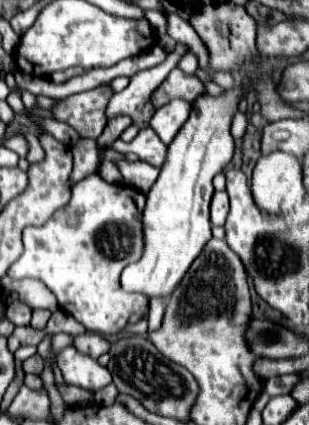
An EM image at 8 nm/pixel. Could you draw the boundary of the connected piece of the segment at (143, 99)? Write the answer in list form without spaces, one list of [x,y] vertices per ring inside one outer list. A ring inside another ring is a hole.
[[[177,45],[177,49],[169,53],[161,65],[135,73],[129,85],[121,93],[115,93],[113,99],[109,101],[107,117],[125,113],[140,129],[147,127],[151,121],[151,115],[155,113],[155,107],[151,105],[151,93],[165,81],[165,77],[171,73],[171,69],[185,53],[187,49],[183,45]]]

